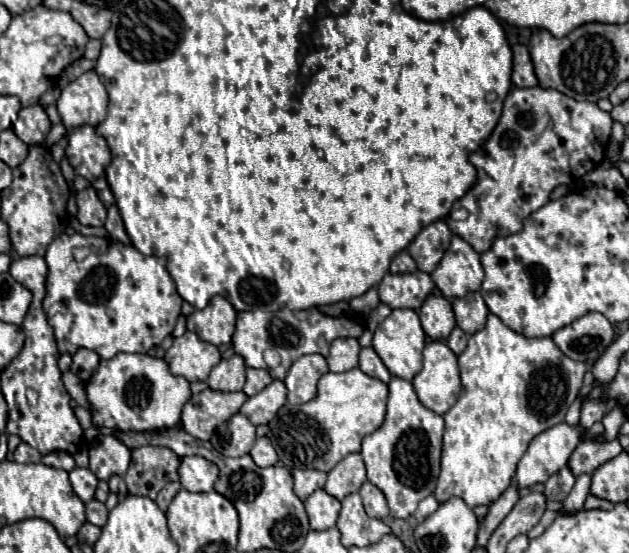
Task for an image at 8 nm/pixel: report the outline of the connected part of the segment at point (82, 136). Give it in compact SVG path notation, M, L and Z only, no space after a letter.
M87 124L69 130L65 156L75 174L87 178L89 182L103 176L105 166L111 162L107 142L95 132L93 126Z

